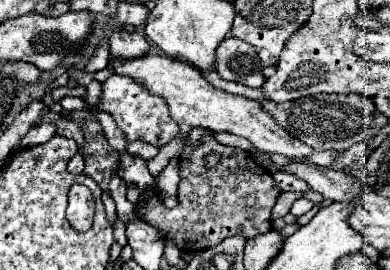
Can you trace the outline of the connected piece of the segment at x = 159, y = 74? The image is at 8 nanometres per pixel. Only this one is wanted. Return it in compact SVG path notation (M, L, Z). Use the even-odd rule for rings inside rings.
M144 55L144 57L136 57L136 59L128 59L128 61L110 59L108 67L116 75L126 75L126 77L134 79L138 85L146 87L146 91L150 91L152 95L160 95L168 103L172 119L180 125L180 135L174 141L170 141L168 145L164 145L160 149L160 153L148 161L148 169L154 177L158 177L158 173L168 165L168 161L172 157L182 155L186 139L190 137L190 131L194 127L202 127L202 129L210 129L210 131L226 131L226 133L238 135L238 137L246 137L262 153L282 153L290 159L300 159L300 157L314 153L306 143L300 143L298 139L288 135L272 119L272 115L268 115L256 101L226 93L222 89L214 89L214 85L208 83L198 69L194 69L186 63L180 63L170 57L160 57L160 55Z

